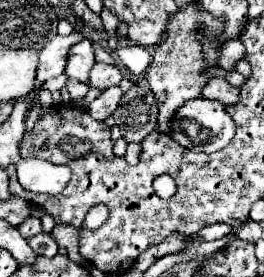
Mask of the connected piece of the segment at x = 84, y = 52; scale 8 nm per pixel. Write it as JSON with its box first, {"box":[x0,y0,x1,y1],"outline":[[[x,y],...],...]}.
{"box":[65,38,95,82],"outline":[[[85,38],[77,44],[71,46],[69,56],[67,56],[67,66],[65,66],[65,74],[69,78],[75,78],[79,82],[87,82],[87,70],[91,70],[91,66],[95,64],[93,58],[93,46],[91,42]]]}

